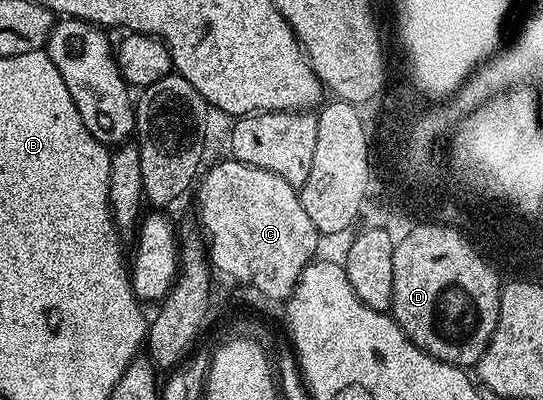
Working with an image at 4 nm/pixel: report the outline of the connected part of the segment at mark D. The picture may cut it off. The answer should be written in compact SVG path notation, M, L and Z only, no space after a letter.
M439 221L425 222L429 223L423 223L420 227L413 228L403 240L400 238L395 244L395 252L393 253L393 301L391 302L390 314L395 322L399 324L400 329L409 337L409 341L413 341L413 345L420 347L425 354L431 355L434 359L445 361L454 367L471 369L478 364L495 332L497 317L499 316L501 279L495 276L494 269L475 252L474 245L462 235L462 230L456 229L454 226L444 226Z

